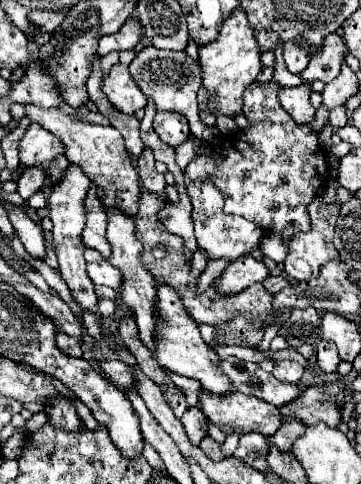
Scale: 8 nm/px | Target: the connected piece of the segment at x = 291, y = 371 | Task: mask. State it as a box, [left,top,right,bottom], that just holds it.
[273,361,303,383]

